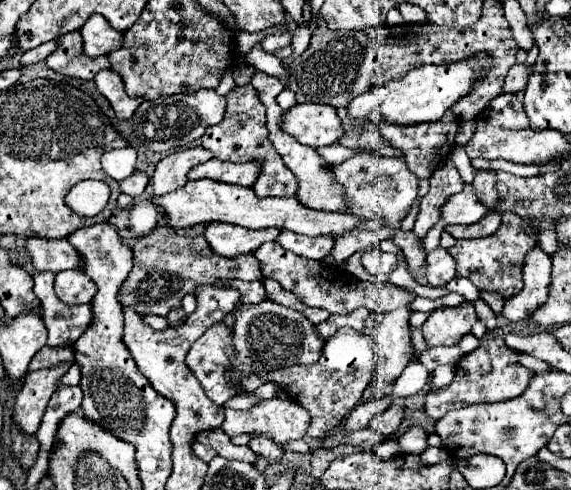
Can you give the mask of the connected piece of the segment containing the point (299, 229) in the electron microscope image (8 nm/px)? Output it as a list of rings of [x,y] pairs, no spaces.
[[[199,179],[189,181],[185,187],[177,189],[175,193],[167,193],[163,197],[151,195],[147,197],[149,203],[161,207],[167,217],[167,225],[175,225],[179,229],[187,229],[199,223],[211,223],[211,221],[225,221],[235,223],[249,229],[261,229],[261,227],[277,227],[277,229],[289,229],[301,235],[341,235],[345,231],[353,231],[361,219],[351,217],[349,213],[327,213],[327,211],[315,211],[307,209],[305,205],[299,205],[295,197],[257,197],[251,187],[239,187],[239,185],[227,185],[213,179]]]

